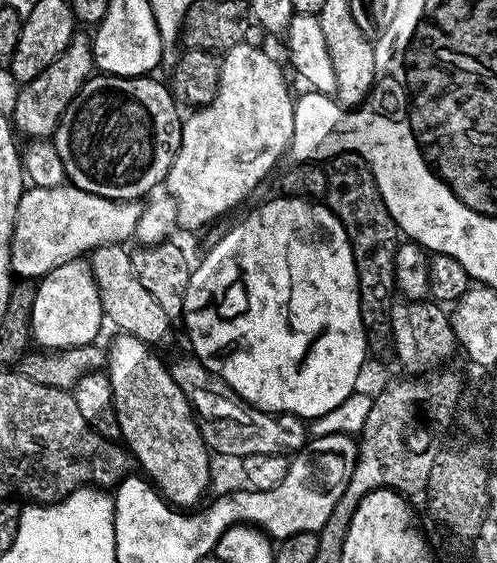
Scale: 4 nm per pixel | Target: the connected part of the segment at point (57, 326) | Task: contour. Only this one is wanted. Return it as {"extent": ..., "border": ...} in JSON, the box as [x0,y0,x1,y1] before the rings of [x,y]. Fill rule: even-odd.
{"extent":[31,257,105,350],"border":[[[83,257],[74,258],[54,268],[49,274],[35,283],[36,295],[34,296],[31,341],[37,347],[49,350],[69,350],[75,346],[90,346],[97,341],[100,334],[100,325],[105,325],[102,300],[98,296],[98,284],[92,275],[91,265]]]}

